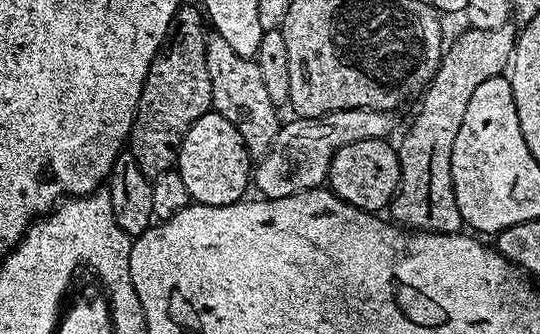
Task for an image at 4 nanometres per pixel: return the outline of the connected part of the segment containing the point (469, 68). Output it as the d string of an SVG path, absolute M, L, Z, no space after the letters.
M509 21L496 29L470 27L451 47L449 44L445 48L442 64L426 84L426 90L421 92L422 104L402 144L396 147L400 181L398 192L390 200L388 215L399 227L440 233L458 233L463 230L460 205L456 205L452 181L452 145L456 145L456 133L460 133L472 93L476 93L476 88L483 81L488 81L488 77L501 75L509 68L514 57L515 42L516 27Z

